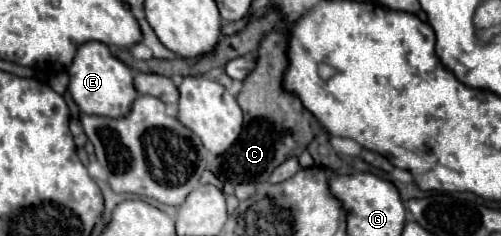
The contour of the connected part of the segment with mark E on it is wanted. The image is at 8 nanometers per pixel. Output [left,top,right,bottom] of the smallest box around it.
[69,41,137,117]

